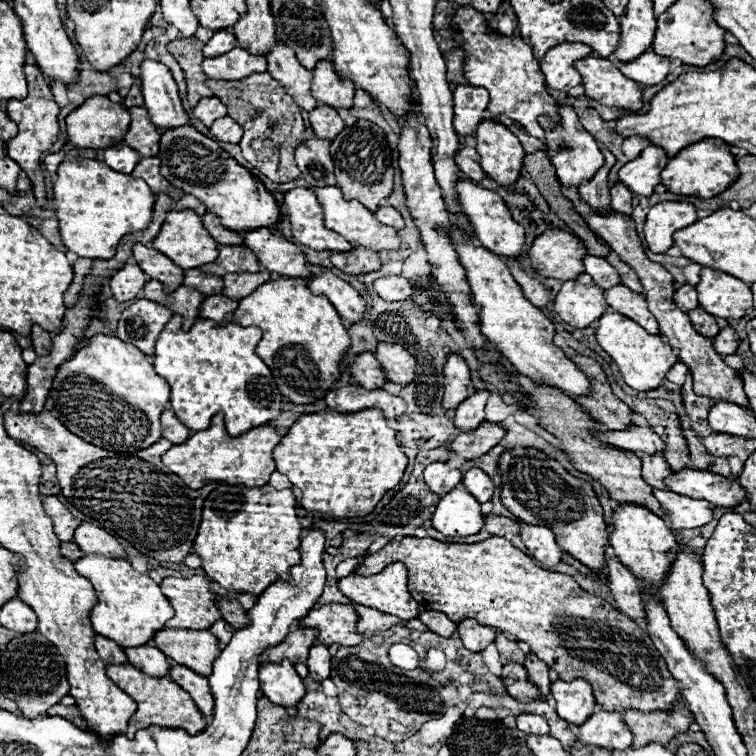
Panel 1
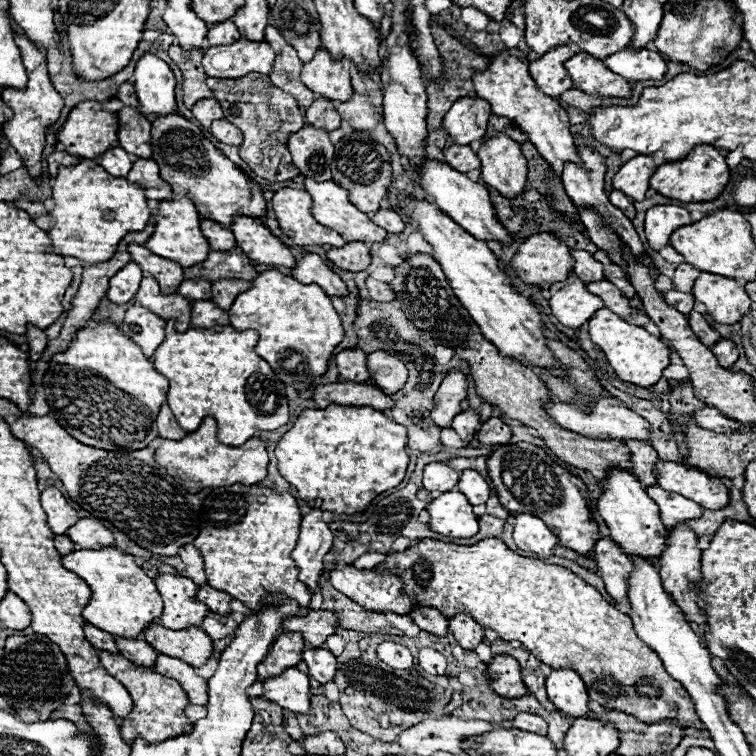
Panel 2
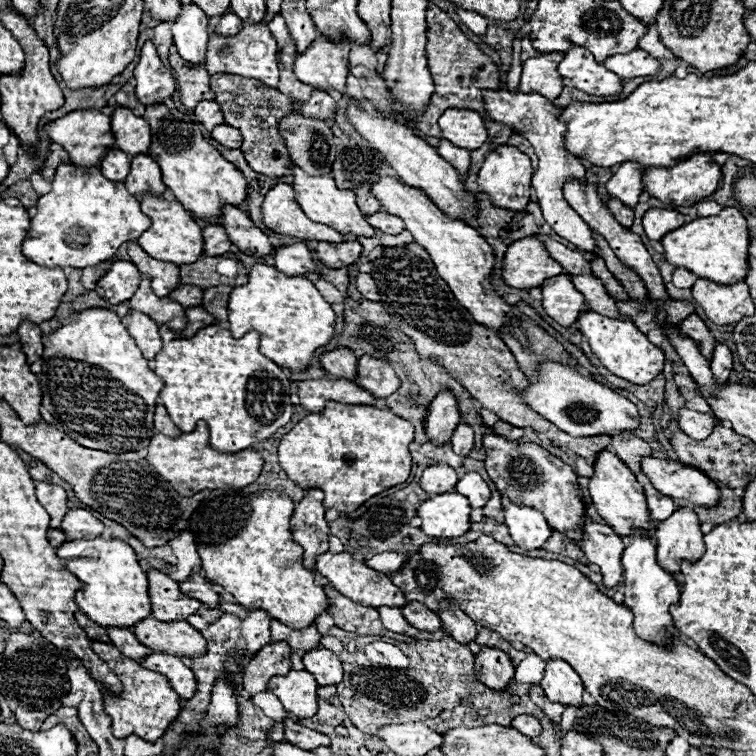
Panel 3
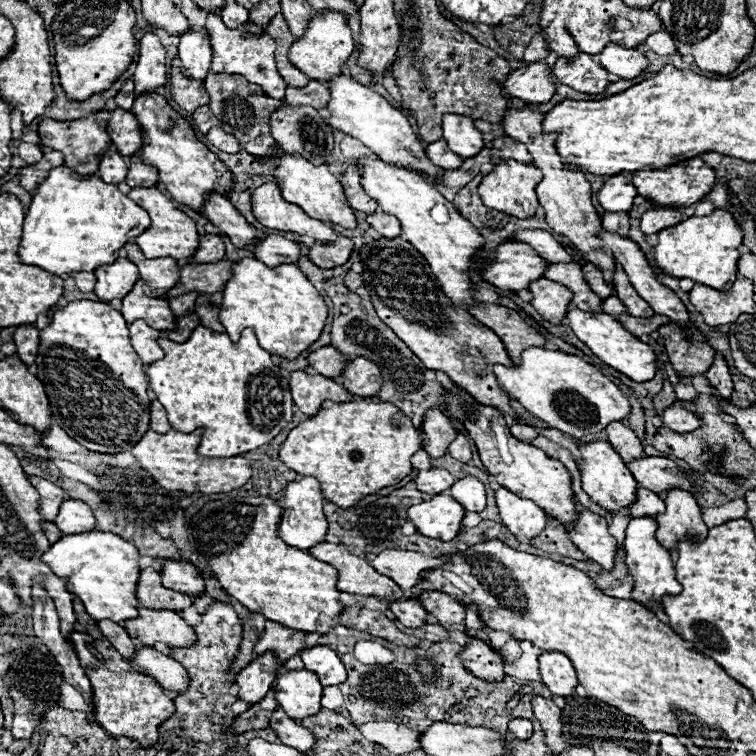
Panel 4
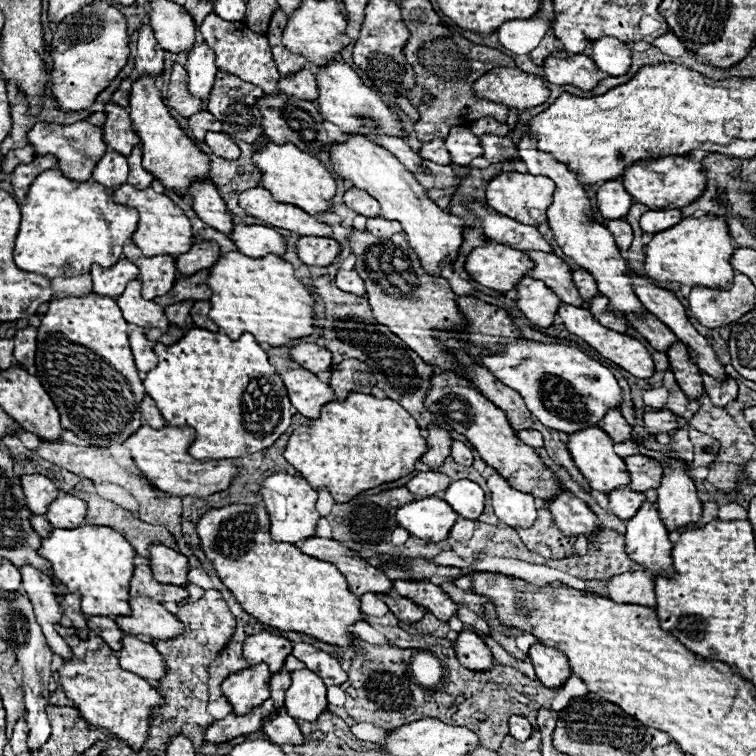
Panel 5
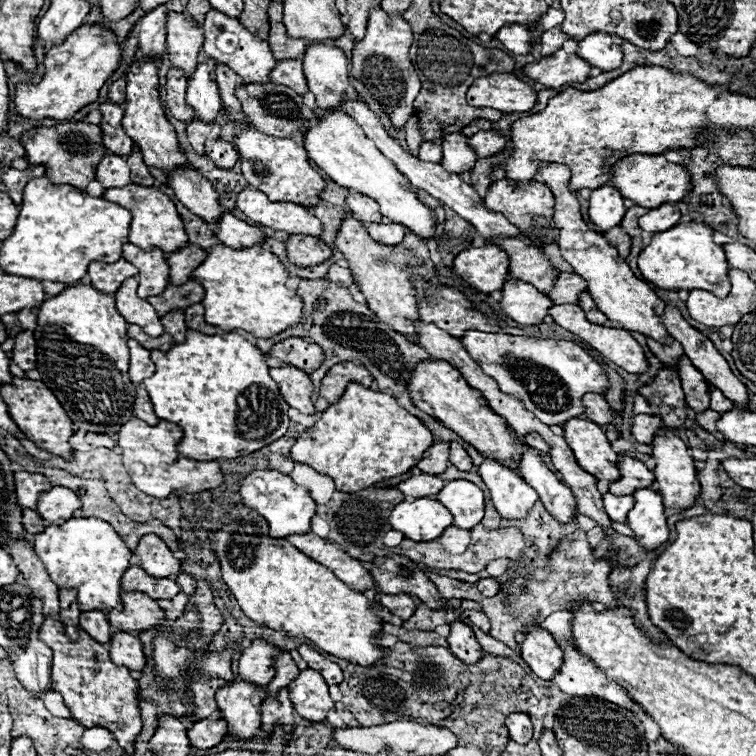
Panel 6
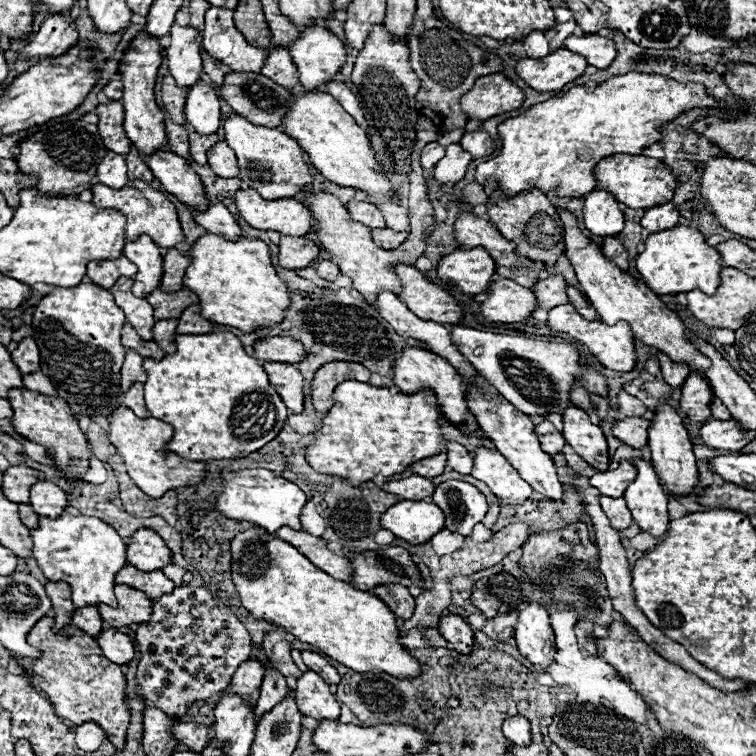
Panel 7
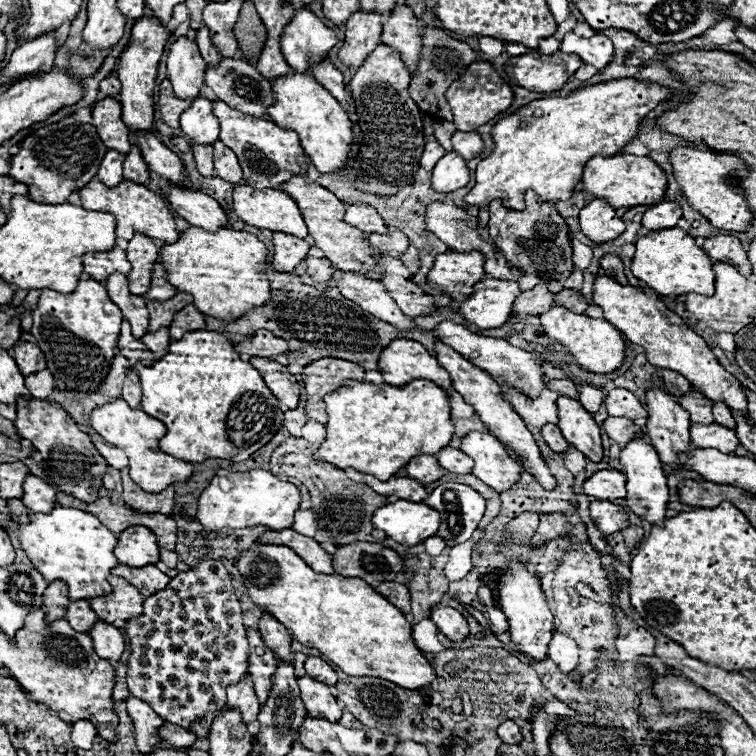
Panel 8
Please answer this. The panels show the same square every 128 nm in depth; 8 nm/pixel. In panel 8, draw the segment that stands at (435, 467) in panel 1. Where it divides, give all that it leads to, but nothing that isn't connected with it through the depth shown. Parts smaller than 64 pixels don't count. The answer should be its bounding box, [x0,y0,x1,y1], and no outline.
[344,468,428,502]

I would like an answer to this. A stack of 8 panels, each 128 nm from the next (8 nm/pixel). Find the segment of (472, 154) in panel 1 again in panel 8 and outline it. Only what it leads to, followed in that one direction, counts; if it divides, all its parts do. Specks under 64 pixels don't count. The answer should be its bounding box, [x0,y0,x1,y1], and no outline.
[420,140,446,172]

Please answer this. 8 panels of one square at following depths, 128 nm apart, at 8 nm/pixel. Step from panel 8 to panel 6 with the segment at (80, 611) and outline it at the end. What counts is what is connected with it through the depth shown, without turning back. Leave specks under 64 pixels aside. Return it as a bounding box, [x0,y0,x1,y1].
[80,610,112,644]

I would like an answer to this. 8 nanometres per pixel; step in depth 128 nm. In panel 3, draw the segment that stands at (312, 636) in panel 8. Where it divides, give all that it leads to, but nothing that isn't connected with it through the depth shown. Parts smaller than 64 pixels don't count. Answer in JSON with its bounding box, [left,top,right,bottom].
[190,488,328,628]

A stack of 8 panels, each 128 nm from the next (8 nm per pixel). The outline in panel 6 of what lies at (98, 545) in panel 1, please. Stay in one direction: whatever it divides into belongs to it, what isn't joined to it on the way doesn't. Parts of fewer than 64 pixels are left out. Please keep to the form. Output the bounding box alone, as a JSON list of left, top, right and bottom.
[36,486,82,524]

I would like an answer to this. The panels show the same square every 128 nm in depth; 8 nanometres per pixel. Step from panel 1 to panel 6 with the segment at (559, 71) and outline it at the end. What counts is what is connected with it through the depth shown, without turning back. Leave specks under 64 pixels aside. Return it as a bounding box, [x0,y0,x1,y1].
[466,72,538,114]

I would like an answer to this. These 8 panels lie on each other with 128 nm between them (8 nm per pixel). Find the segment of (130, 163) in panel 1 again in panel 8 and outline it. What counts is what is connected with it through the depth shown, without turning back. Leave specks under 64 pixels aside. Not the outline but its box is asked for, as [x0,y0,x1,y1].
[98,150,124,186]

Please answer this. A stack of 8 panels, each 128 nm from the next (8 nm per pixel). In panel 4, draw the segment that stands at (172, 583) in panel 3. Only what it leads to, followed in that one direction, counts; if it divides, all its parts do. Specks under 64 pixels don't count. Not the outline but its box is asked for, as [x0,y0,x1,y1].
[138,568,192,610]

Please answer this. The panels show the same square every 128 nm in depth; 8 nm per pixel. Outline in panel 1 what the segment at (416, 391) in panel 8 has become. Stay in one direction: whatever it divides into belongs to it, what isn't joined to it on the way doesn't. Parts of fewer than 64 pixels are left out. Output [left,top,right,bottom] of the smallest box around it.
[274,408,408,518]

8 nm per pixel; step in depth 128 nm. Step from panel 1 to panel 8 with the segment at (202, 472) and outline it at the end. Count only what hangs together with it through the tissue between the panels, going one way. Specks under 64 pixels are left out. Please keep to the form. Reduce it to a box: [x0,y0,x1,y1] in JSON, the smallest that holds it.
[90,400,194,494]

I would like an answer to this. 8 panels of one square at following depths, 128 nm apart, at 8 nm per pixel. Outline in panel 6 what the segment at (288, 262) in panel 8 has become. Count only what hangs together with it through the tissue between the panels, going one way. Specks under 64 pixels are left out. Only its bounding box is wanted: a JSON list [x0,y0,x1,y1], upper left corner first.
[286,234,332,266]

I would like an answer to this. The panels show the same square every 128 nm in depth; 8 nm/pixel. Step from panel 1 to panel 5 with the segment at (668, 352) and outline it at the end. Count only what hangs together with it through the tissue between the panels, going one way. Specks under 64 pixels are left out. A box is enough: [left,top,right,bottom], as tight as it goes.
[558,304,654,378]

